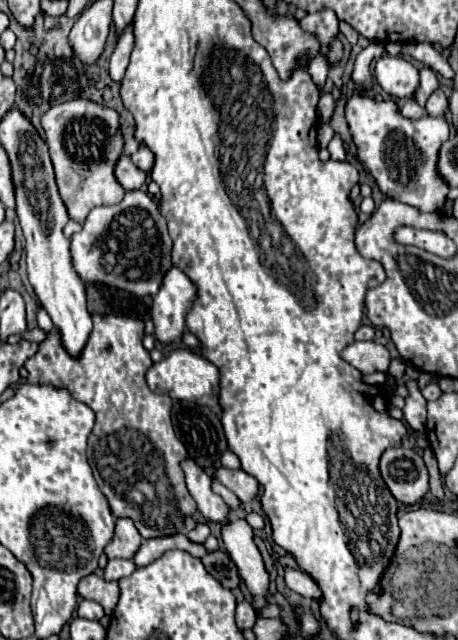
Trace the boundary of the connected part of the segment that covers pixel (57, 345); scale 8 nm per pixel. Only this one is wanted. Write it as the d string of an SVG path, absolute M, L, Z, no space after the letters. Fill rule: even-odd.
M93 314L93 332L79 356L71 356L63 348L63 340L59 330L45 332L45 340L39 342L39 350L25 362L29 368L29 382L31 384L65 384L73 390L75 398L85 402L95 412L95 426L89 436L89 466L93 468L93 476L109 500L111 512L117 518L133 518L135 528L143 538L153 536L169 536L183 530L183 518L191 516L197 510L195 500L185 488L185 478L179 462L187 456L183 442L173 432L171 422L171 398L159 396L149 390L145 382L145 372L153 364L149 352L141 344L143 338L143 322L137 318L127 316L113 316L113 314ZM137 430L145 438L115 438L125 436L125 432Z

